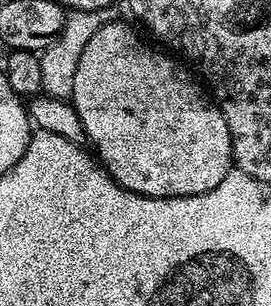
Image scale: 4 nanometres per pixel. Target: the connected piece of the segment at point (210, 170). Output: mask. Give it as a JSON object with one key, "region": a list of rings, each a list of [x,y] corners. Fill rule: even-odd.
{"region":[[[109,20],[101,25],[99,31],[90,39],[90,43],[86,43],[86,51],[82,51],[82,59],[78,59],[78,71],[74,71],[74,91],[70,98],[71,105],[76,109],[78,119],[84,128],[87,144],[92,144],[96,148],[97,154],[95,153],[95,156],[98,158],[104,172],[109,177],[113,177],[123,189],[129,189],[143,197],[189,197],[218,187],[218,183],[222,183],[222,179],[234,165],[232,136],[226,127],[226,119],[220,113],[220,109],[210,100],[209,94],[198,84],[197,78],[175,56],[161,51],[155,44],[152,44],[153,46],[147,45],[130,26],[123,25],[120,21],[111,21]]]}

